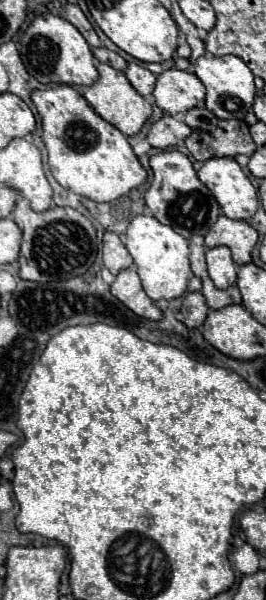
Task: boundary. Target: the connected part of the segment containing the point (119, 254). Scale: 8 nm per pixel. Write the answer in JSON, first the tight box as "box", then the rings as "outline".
{"box":[104,233,132,275],"outline":[[[104,233],[104,265],[112,275],[132,265],[132,257],[116,233]]]}

